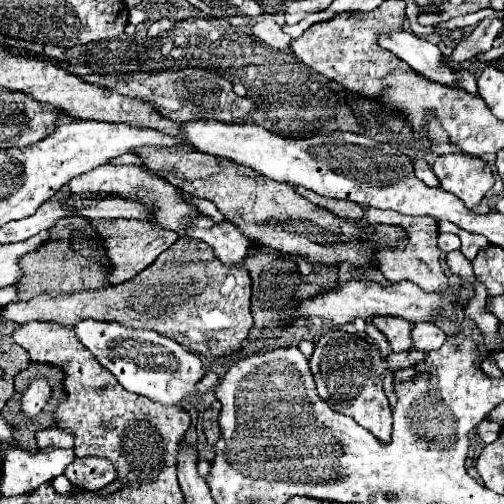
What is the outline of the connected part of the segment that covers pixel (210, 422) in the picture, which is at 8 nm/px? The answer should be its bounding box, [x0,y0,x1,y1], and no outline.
[203,407,219,445]

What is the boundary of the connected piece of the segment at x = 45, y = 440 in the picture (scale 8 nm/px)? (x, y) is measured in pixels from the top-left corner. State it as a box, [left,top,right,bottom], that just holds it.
[35,427,73,451]

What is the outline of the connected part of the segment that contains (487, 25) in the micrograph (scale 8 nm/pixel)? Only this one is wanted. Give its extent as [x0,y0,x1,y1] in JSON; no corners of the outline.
[443,17,503,63]

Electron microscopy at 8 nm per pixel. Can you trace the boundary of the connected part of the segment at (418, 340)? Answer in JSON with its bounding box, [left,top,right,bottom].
[411,323,447,351]

